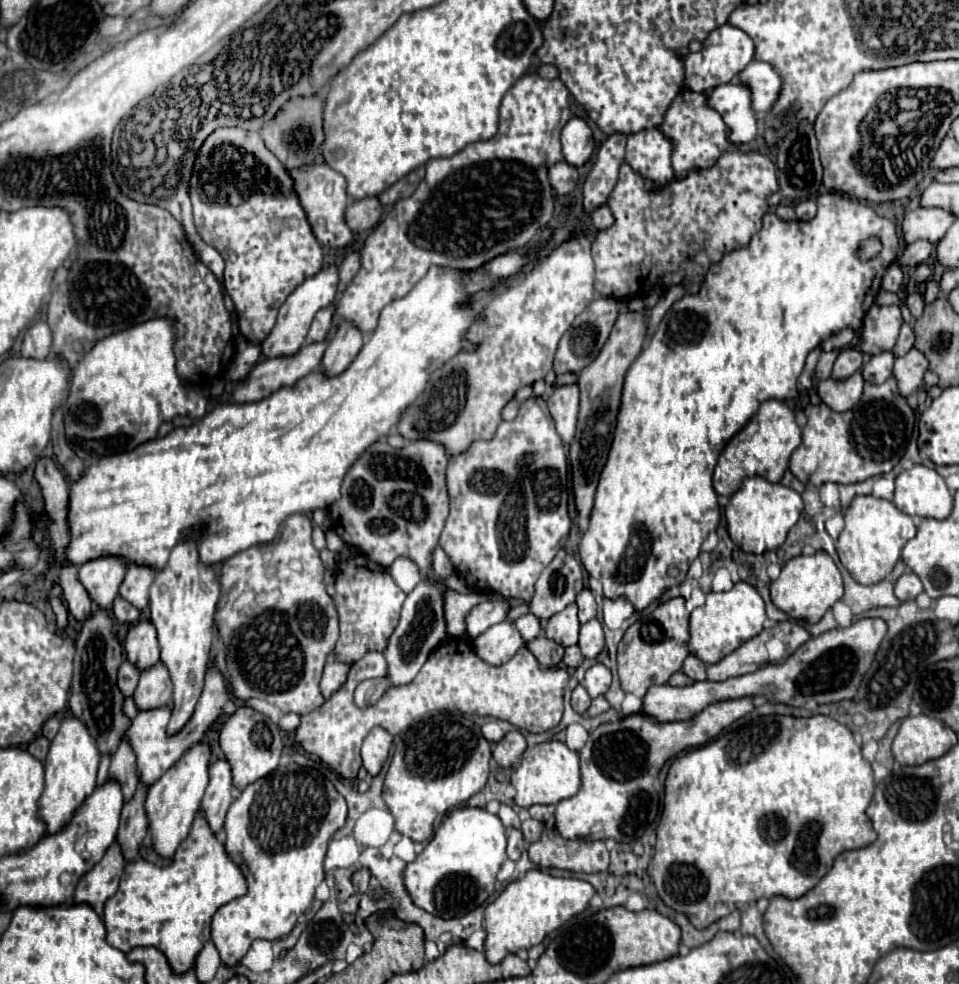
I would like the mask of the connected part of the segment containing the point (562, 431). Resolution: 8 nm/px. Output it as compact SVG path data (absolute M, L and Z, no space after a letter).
M563 385L553 391L553 395L547 399L549 413L555 421L557 433L565 443L573 441L575 435L575 423L577 423L577 411L579 411L579 389L577 385Z

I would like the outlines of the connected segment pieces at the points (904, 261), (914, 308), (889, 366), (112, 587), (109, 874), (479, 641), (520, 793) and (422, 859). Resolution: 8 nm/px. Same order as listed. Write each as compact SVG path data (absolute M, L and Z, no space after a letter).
M919 239L919 241L915 241L915 243L909 243L907 247L905 247L905 251L901 253L901 257L899 257L899 265L911 265L911 267L915 267L915 265L919 265L919 263L925 263L927 261L927 257L931 255L931 251L933 251L933 243L929 243L929 241L923 241L923 239Z
M911 293L911 295L907 295L903 303L909 307L909 311L911 311L913 317L921 317L925 303L923 303L923 297L921 297L919 293Z
M891 351L871 357L869 363L865 363L863 369L861 369L865 381L869 381L869 383L887 381L891 377L891 373L893 373L893 361L895 361L895 357L893 357Z
M103 555L79 567L81 583L101 609L111 609L125 573L127 573L127 561L115 555Z
M115 841L107 849L105 857L81 877L75 889L75 903L89 903L97 915L103 915L103 905L111 895L115 895L125 865L127 861L121 853L119 843Z
M511 621L491 625L473 643L475 643L477 655L491 665L505 663L525 645L525 641L521 639L519 631L515 629L515 625Z
M545 741L537 747L531 747L523 753L519 767L511 775L511 785L517 789L515 803L519 807L531 807L535 803L555 805L567 797L573 797L579 791L579 755L573 749L567 749L561 741Z
M481 807L453 809L427 847L405 867L405 887L413 903L431 915L443 919L467 915L495 891L495 875L507 859L505 847L505 827L497 815Z

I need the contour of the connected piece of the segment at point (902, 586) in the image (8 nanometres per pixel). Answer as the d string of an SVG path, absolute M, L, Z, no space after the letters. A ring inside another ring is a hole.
M903 573L895 581L895 595L899 601L913 601L923 591L923 583L915 573Z

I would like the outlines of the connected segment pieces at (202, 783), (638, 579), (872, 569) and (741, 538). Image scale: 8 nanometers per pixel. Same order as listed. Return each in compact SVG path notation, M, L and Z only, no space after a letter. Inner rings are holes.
M195 743L191 749L159 779L149 787L145 811L149 817L149 831L153 839L153 847L159 855L171 857L179 843L187 837L193 817L201 807L203 793L209 783L209 765L211 765L211 745L209 743Z
M823 193L823 195L817 197L817 215L809 221L785 221L785 219L777 217L773 211L767 211L767 215L763 217L761 231L757 231L753 235L753 239L747 247L735 249L735 251L727 253L719 263L711 265L711 269L707 271L697 295L687 293L683 299L675 301L675 305L665 313L663 321L659 323L655 335L651 337L651 343L647 343L643 347L641 355L633 361L633 365L627 371L611 451L609 451L607 463L601 471L601 479L599 479L599 487L597 487L597 493L595 493L595 505L593 505L593 511L591 511L589 527L583 533L581 543L579 543L581 563L591 577L597 577L603 583L603 593L605 593L607 599L627 597L637 611L643 611L647 605L651 605L655 599L659 599L669 587L683 581L691 561L699 555L701 543L707 539L707 535L711 531L717 529L719 519L721 519L721 511L719 511L719 505L717 505L717 493L711 485L711 477L713 477L713 469L717 465L719 453L723 451L727 441L747 425L747 421L757 413L759 405L765 399L785 401L785 399L797 397L795 383L797 383L797 377L801 375L801 371L805 367L805 359L807 359L809 351L813 351L817 345L821 345L823 339L829 339L831 335L839 333L845 327L859 331L867 309L875 303L875 293L881 287L881 277L887 271L887 267L897 259L897 255L899 255L899 233L897 233L897 227L895 227L893 221L879 217L873 211L871 205L867 205L859 199L851 199L851 197L845 197L841 193ZM869 237L879 237L881 251L873 259L863 263L857 257L857 249L859 249L859 243L869 239ZM671 563L677 565L679 571L681 571L677 577L669 575Z
M857 495L845 511L845 527L837 539L839 561L861 585L879 583L893 571L903 545L915 537L915 531L913 517L899 511L891 501L873 495Z
M755 475L743 479L741 489L731 497L729 505L725 507L725 517L729 535L735 545L739 545L747 553L765 553L785 543L785 537L789 529L799 521L801 511L803 499L795 489L781 483L769 483L767 479Z

